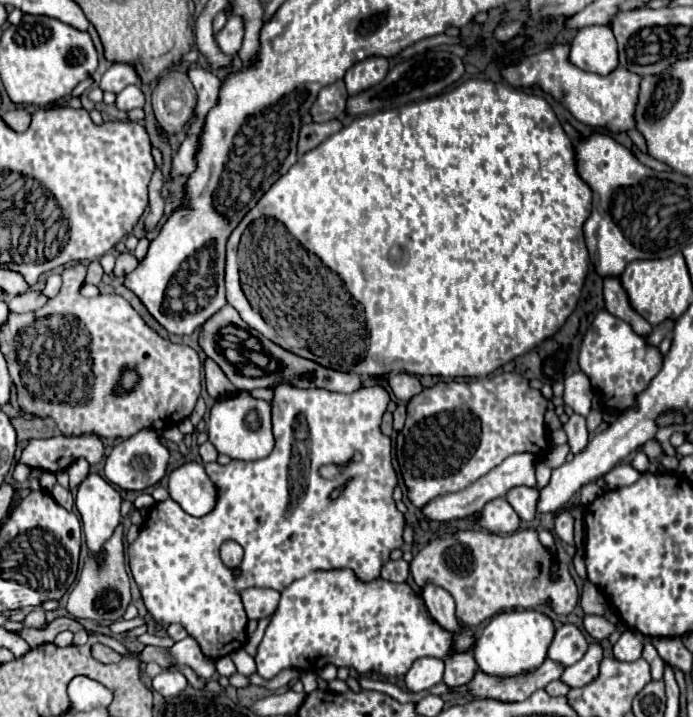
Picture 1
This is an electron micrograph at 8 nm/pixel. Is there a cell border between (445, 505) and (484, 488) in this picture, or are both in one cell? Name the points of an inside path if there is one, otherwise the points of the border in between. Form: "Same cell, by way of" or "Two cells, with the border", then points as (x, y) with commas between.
Same cell, by way of (465, 495)

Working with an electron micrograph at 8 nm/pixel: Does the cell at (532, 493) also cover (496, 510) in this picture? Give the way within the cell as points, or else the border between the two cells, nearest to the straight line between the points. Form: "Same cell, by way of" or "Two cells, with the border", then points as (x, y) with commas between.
Two cells, with the border (505, 497), (506, 500), (508, 500), (509, 505), (512, 505), (512, 508), (516, 511), (516, 514), (518, 514), (518, 516), (521, 518), (522, 522)

